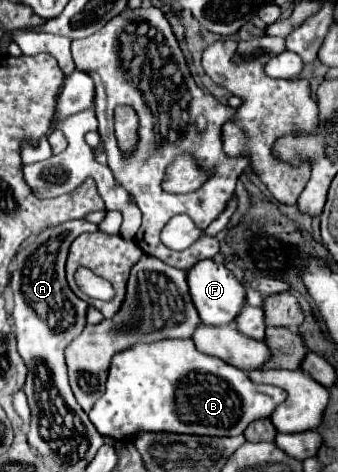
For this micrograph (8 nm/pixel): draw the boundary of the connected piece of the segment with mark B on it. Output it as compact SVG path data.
M162 339L158 343L142 343L142 345L136 345L136 347L130 347L126 351L120 351L112 357L112 365L110 365L110 375L108 375L108 381L106 381L106 393L96 401L96 405L92 407L92 411L88 413L90 415L90 421L94 423L94 427L98 429L100 435L108 435L116 441L124 441L124 439L130 439L134 437L138 431L170 431L170 433L190 433L190 435L218 435L218 437L224 437L224 435L240 435L252 421L256 419L262 419L262 417L270 417L270 413L276 409L276 405L280 405L282 401L286 399L286 393L274 385L256 385L248 379L246 371L234 367L234 365L228 365L224 363L222 359L218 357L212 357L212 355L206 355L206 353L200 353L192 339Z

